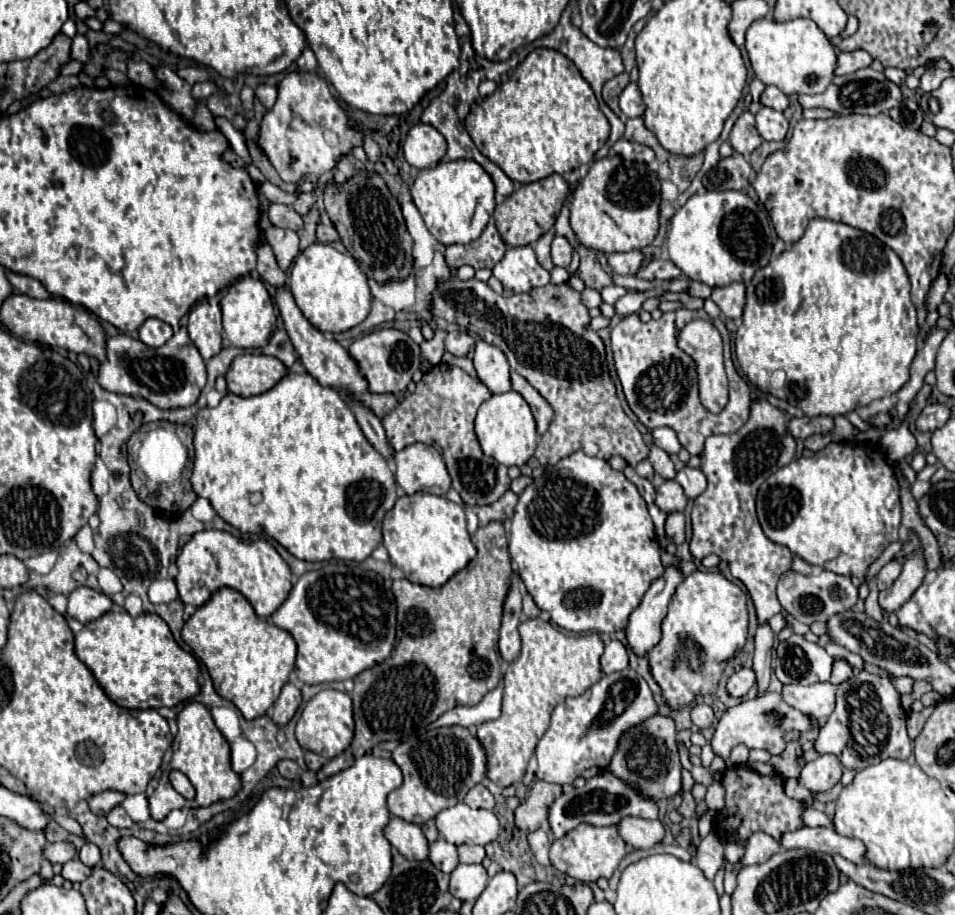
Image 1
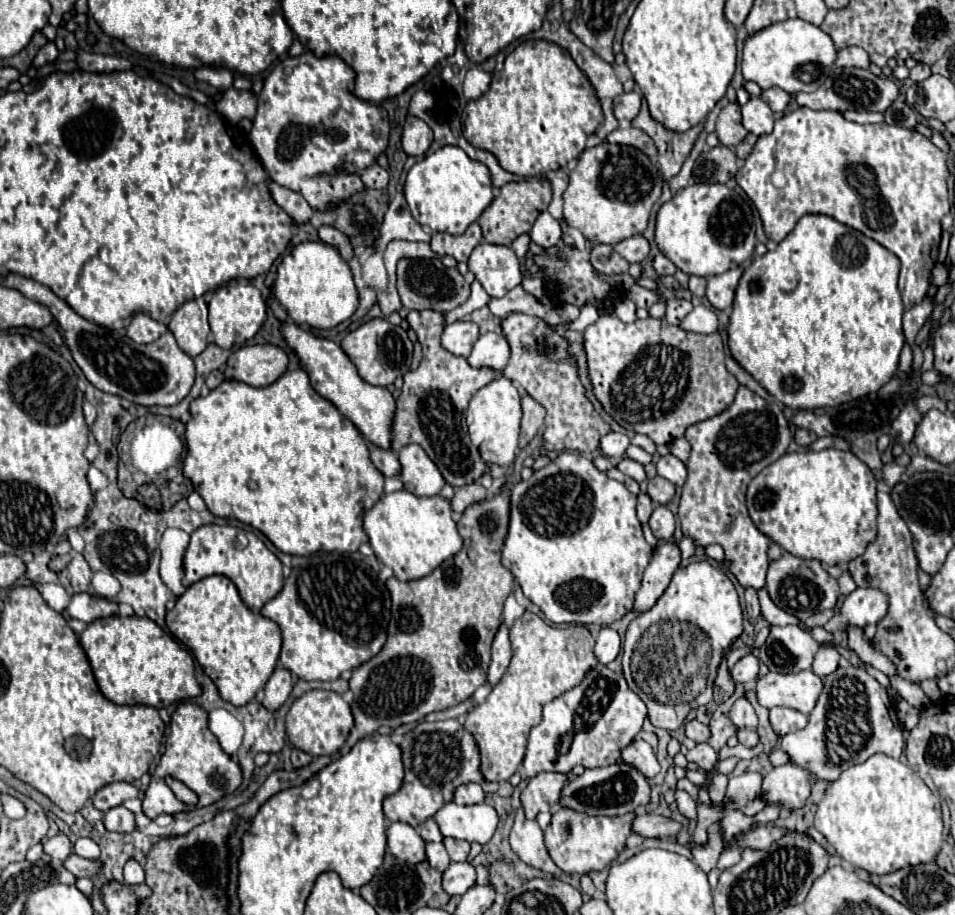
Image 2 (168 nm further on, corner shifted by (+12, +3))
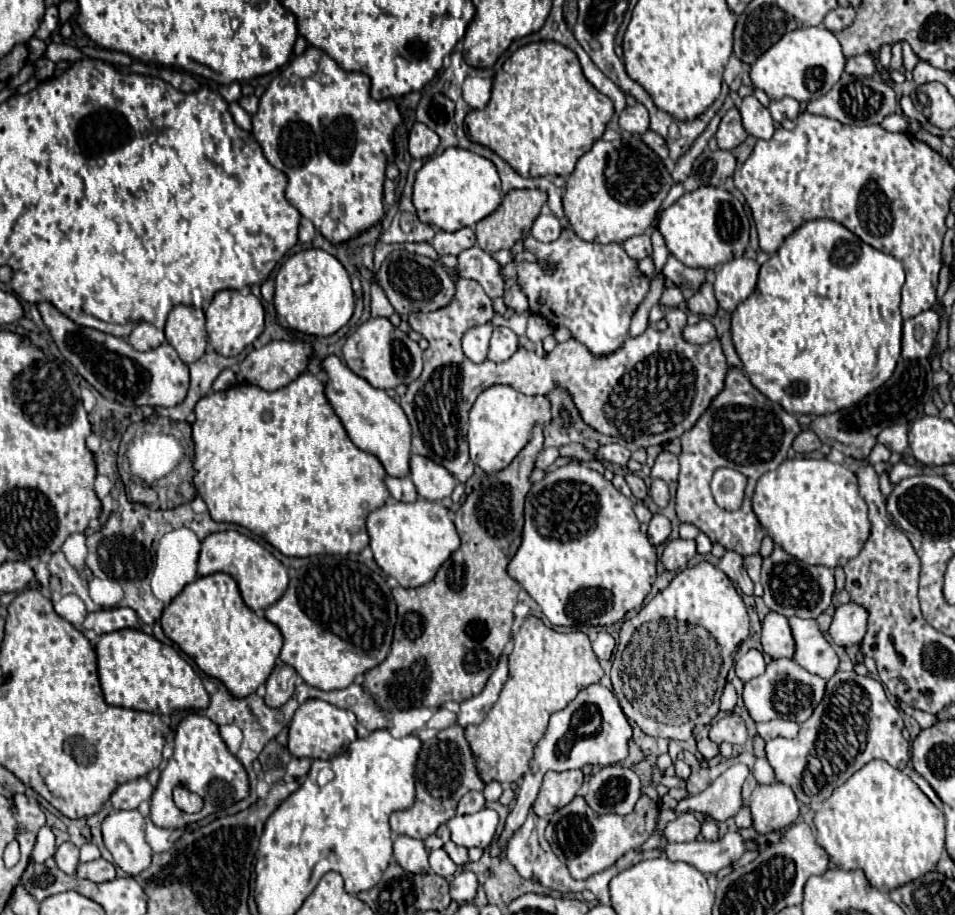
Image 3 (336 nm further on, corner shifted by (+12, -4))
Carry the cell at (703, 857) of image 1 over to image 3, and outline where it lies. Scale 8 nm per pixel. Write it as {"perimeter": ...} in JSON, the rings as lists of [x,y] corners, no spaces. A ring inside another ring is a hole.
{"perimeter":[[[733,764],[705,792],[681,800],[679,806],[685,808],[685,812],[701,812],[711,816],[715,822],[725,822],[745,806],[741,784],[745,782],[747,774],[749,768],[745,764]]]}

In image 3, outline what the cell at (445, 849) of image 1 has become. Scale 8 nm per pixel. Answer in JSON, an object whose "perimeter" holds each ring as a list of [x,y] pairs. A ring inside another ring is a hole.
{"perimeter":[[[443,848],[429,852],[429,864],[431,864],[431,870],[443,878],[455,874],[455,870],[457,870],[455,862],[447,856],[447,852]]]}

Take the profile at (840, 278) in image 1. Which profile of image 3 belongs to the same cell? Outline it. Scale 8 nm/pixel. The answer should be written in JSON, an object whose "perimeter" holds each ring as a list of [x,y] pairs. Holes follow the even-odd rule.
{"perimeter":[[[809,220],[801,224],[787,240],[783,246],[761,266],[759,270],[759,280],[755,290],[747,300],[743,300],[737,310],[731,314],[730,333],[732,336],[735,350],[743,362],[745,374],[749,376],[751,384],[769,400],[781,404],[789,414],[809,414],[812,416],[821,416],[837,412],[841,408],[853,406],[859,400],[863,400],[867,394],[873,390],[881,388],[893,374],[899,354],[901,354],[901,314],[899,314],[899,302],[901,302],[901,286],[905,282],[905,272],[903,266],[897,258],[891,254],[879,252],[873,246],[865,244],[861,238],[857,238],[853,232],[849,232],[843,224],[835,220]]]}

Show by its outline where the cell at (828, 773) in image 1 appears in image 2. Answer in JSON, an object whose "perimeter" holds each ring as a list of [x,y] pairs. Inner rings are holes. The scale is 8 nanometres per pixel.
{"perimeter":[[[785,763],[763,777],[761,799],[781,809],[801,809],[811,793],[809,771]]]}

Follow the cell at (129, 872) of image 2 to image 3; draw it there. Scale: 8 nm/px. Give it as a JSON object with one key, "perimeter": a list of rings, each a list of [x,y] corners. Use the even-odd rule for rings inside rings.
{"perimeter":[[[137,810],[111,812],[103,820],[103,842],[115,864],[129,876],[141,874],[151,864],[151,848],[145,842],[145,818]]]}

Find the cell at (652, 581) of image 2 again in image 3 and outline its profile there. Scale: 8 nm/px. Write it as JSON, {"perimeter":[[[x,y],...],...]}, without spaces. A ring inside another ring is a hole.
{"perimeter":[[[671,540],[661,556],[661,564],[665,570],[681,570],[687,566],[687,562],[695,556],[695,542],[693,540]]]}

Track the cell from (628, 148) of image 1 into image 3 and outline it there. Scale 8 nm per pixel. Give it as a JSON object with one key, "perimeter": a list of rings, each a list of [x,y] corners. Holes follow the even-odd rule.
{"perimeter":[[[647,130],[643,136],[641,136],[641,140],[663,160],[663,162],[667,162],[667,144],[665,144],[665,140],[659,136],[659,134],[655,134],[655,132],[651,132],[651,130]]]}

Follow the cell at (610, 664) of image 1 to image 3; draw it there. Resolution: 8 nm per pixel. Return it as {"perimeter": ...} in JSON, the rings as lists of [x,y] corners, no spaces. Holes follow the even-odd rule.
{"perimeter":[[[599,632],[597,640],[593,642],[593,652],[595,652],[595,656],[597,656],[601,662],[607,662],[607,660],[611,660],[611,656],[613,656],[613,648],[615,648],[613,636],[607,634],[607,632]]]}

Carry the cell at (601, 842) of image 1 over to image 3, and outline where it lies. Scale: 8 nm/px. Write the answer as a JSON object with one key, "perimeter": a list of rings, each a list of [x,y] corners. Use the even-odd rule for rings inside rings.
{"perimeter":[[[577,796],[571,804],[559,808],[553,814],[545,830],[545,838],[557,858],[569,868],[569,874],[575,880],[585,880],[613,866],[627,850],[645,844],[655,828],[655,814],[657,806],[647,796],[641,796],[635,804],[635,810],[627,816],[597,816],[591,812],[591,808],[587,808],[585,800]]]}

